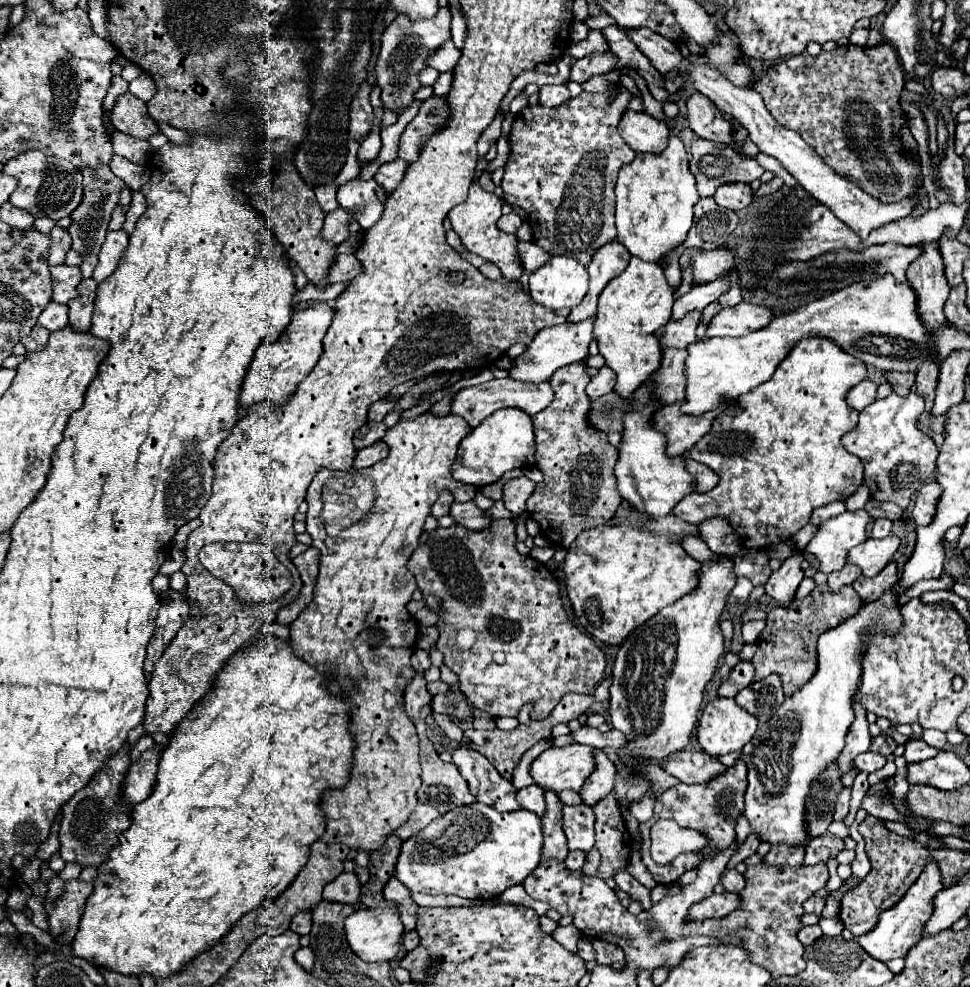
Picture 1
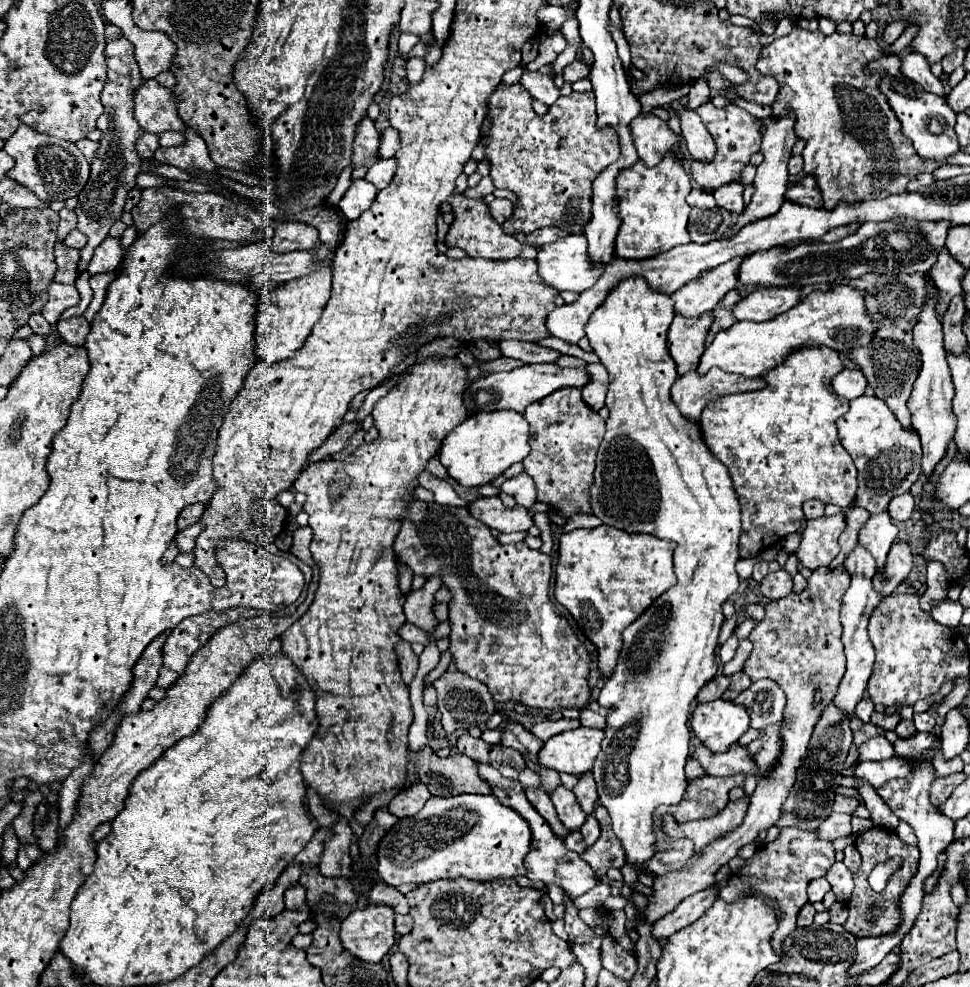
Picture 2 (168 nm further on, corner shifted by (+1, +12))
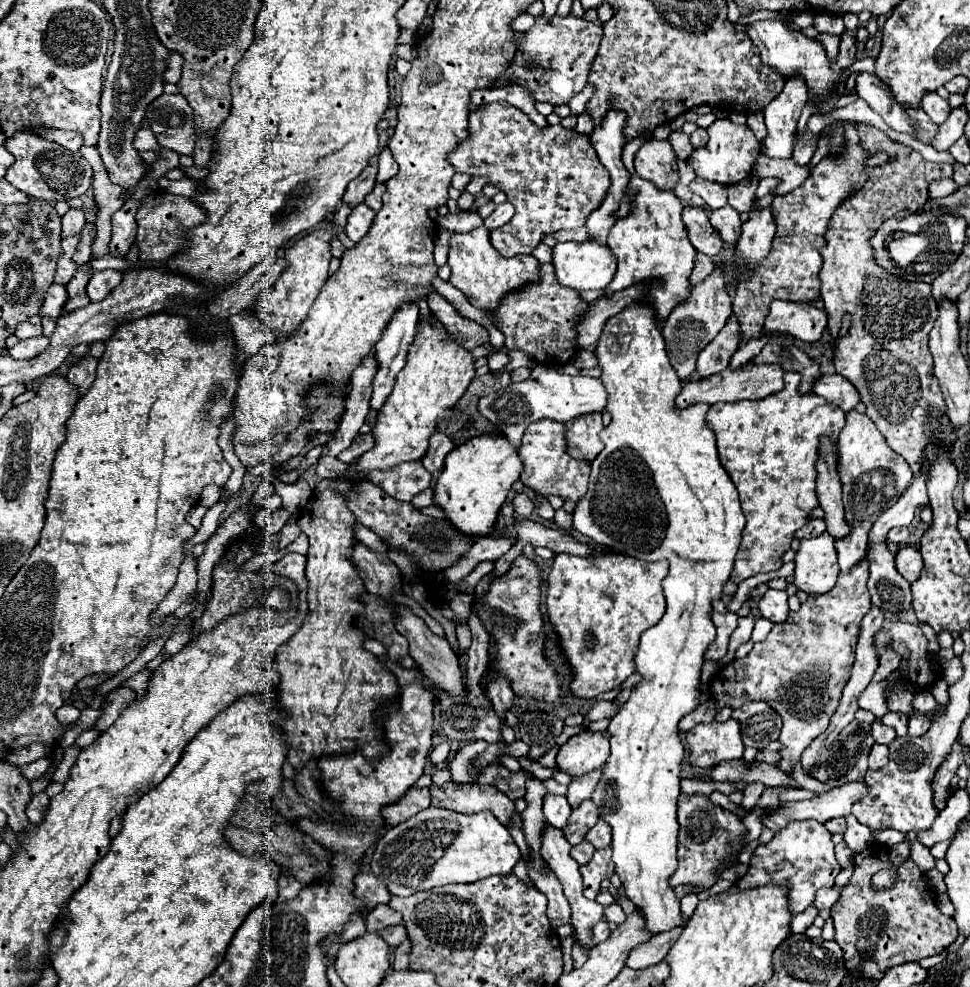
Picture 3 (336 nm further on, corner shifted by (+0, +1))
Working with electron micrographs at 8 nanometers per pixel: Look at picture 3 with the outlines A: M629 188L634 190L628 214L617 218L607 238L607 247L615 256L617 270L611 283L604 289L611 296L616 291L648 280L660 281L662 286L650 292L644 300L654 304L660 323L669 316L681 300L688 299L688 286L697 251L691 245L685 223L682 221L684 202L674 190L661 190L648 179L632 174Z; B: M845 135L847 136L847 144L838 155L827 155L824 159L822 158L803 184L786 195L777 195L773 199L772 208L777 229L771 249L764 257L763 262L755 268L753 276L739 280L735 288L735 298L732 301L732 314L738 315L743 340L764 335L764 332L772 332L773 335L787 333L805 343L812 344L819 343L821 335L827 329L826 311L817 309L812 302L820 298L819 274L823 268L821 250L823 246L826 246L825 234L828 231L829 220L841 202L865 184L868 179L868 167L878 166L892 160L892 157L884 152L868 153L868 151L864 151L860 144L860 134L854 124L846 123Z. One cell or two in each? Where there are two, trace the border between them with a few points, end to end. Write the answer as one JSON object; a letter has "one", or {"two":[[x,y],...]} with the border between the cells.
{"A":"one","B":{"two":[[811,303],[773,300],[768,305],[763,319],[764,331]]}}

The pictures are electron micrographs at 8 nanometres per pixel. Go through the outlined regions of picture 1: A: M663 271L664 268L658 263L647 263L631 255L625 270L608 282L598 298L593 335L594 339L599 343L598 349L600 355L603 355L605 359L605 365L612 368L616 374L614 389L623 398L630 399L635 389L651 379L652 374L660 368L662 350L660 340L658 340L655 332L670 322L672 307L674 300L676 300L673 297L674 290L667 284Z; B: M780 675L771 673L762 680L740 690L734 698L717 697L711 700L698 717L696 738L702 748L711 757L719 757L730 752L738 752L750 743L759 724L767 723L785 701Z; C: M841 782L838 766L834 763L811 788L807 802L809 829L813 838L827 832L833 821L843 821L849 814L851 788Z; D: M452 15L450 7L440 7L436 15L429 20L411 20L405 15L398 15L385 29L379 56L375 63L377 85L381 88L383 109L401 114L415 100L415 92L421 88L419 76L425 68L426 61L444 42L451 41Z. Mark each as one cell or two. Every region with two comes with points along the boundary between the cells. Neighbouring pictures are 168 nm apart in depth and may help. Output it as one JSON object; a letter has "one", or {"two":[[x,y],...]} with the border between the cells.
{"A":"one","B":{"two":[[734,698],[747,710],[759,723]]},"C":{"two":[[844,786],[838,792],[834,802],[831,816],[833,820]]},"D":"one"}

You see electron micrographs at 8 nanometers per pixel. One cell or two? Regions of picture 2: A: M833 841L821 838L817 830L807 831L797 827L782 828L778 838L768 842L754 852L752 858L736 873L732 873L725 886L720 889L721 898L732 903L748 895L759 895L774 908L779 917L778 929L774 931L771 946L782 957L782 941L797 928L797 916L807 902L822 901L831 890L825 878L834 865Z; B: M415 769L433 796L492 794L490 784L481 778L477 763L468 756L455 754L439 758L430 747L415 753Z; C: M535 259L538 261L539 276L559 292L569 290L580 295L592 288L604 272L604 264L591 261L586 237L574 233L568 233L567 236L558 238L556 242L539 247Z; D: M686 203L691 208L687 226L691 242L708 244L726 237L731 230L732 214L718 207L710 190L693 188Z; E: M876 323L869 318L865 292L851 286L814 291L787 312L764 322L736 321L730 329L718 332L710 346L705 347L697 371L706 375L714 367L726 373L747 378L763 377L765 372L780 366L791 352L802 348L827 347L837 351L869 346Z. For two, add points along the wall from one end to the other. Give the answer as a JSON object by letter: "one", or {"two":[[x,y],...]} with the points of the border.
{"A":{"two":[[824,877],[813,878],[807,884],[806,894],[809,901]]},"B":"one","C":"one","D":"one","E":"one"}

